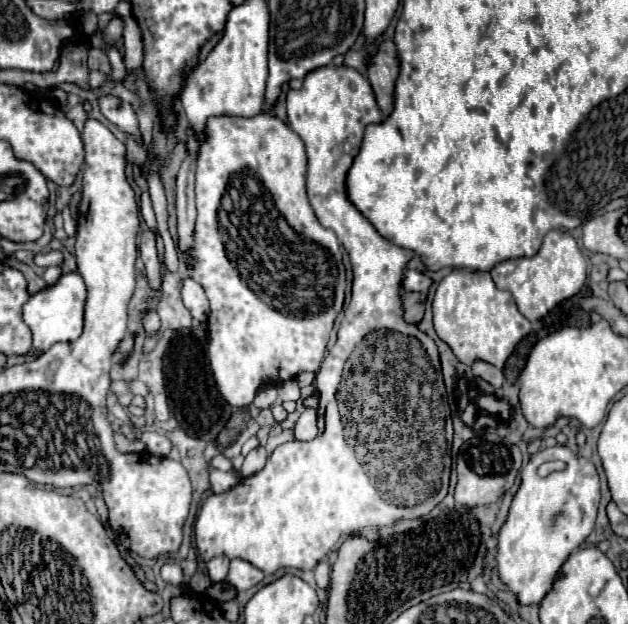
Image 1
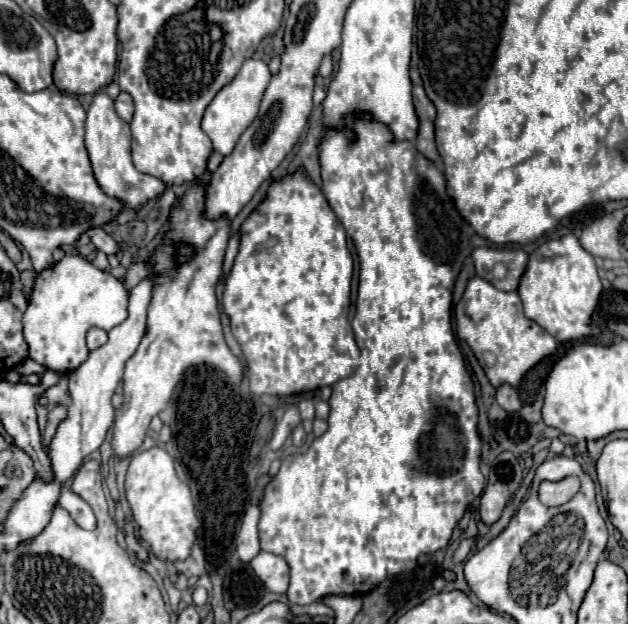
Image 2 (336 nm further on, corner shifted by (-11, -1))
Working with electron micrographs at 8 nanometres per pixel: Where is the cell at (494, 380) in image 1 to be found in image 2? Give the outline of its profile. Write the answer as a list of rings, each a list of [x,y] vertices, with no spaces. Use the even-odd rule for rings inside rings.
[[[502,384],[496,390],[496,402],[506,410],[506,412],[518,412],[520,410],[520,398],[516,394],[516,390],[508,384]]]

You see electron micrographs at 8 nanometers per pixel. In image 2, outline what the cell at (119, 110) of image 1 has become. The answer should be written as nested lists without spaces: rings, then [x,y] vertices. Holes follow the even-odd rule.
[[[120,92],[120,94],[118,94],[118,98],[114,100],[114,106],[116,106],[118,116],[120,116],[124,122],[130,122],[130,120],[132,120],[134,102],[132,102],[132,98],[130,98],[126,92]]]

